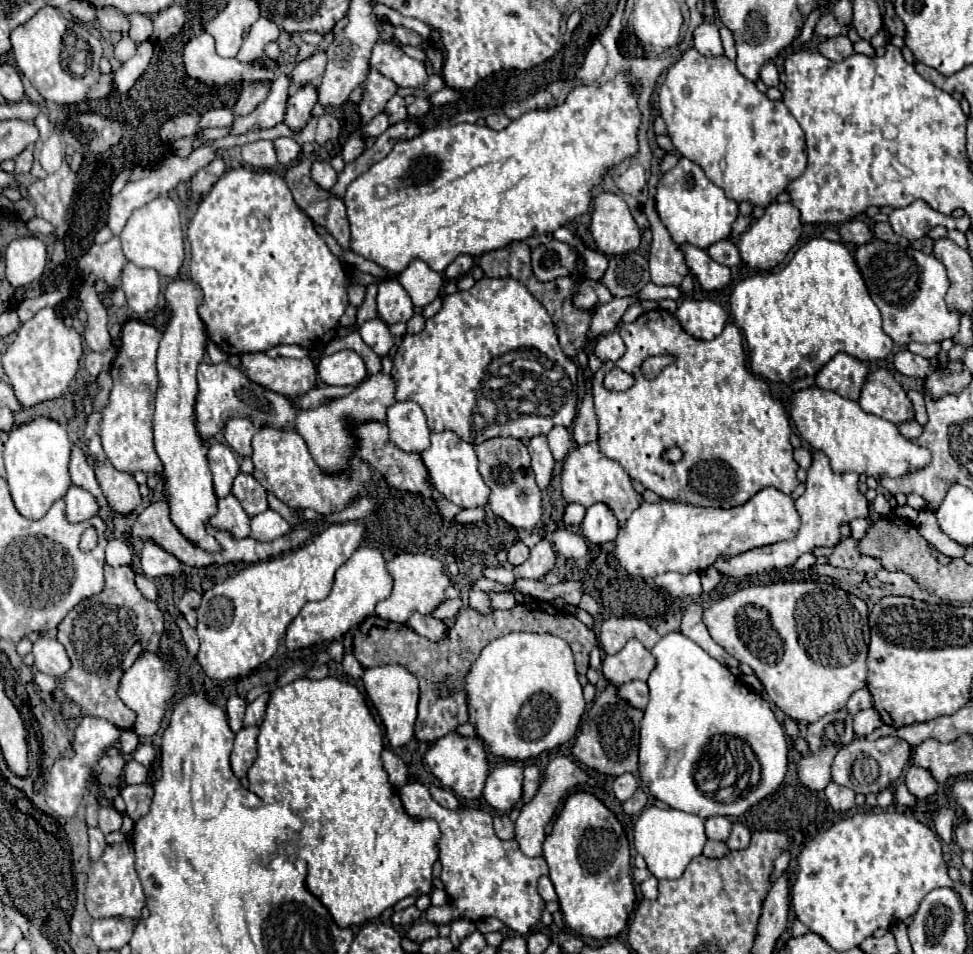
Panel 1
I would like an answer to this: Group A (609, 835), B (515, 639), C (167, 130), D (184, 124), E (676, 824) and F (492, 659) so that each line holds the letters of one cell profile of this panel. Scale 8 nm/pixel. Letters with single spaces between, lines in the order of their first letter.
A
B F
C D
E

